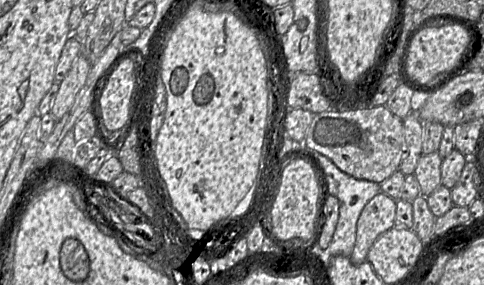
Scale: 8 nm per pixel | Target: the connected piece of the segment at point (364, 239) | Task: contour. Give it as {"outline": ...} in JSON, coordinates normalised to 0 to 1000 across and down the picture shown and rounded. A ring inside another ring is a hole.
{"outline":[[[785,674],[754,719],[738,775],[736,849],[723,895],[729,926],[756,919],[777,835],[814,793],[818,712],[818,702]]]}

